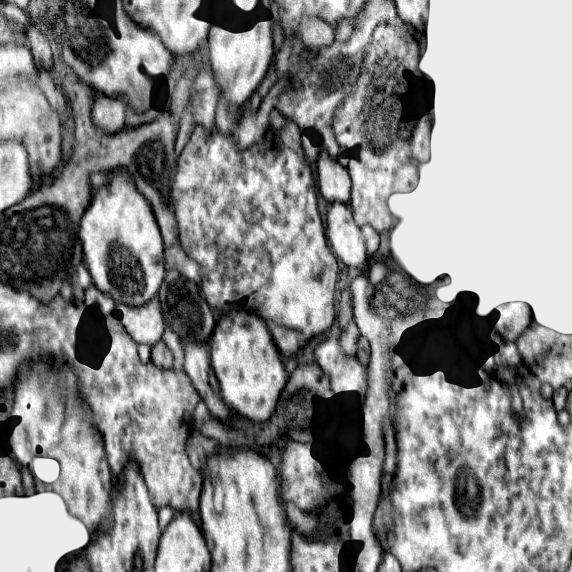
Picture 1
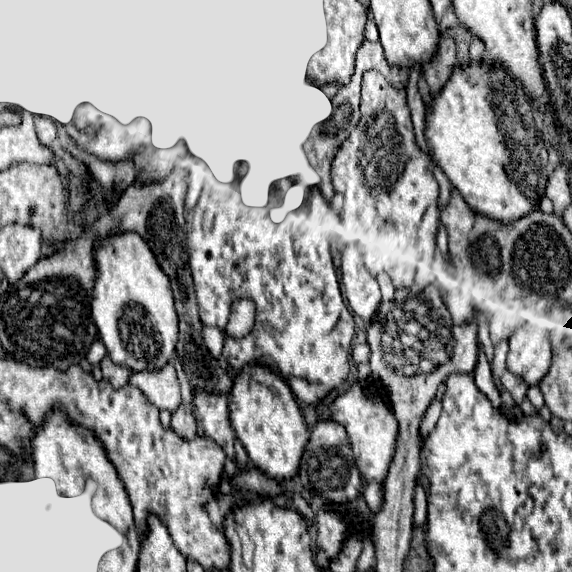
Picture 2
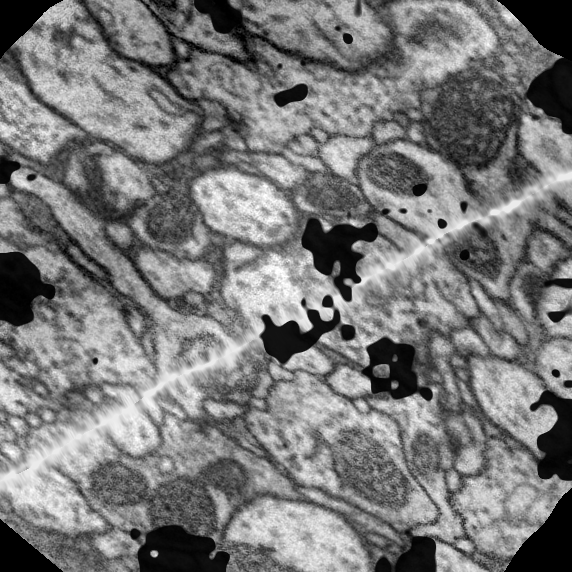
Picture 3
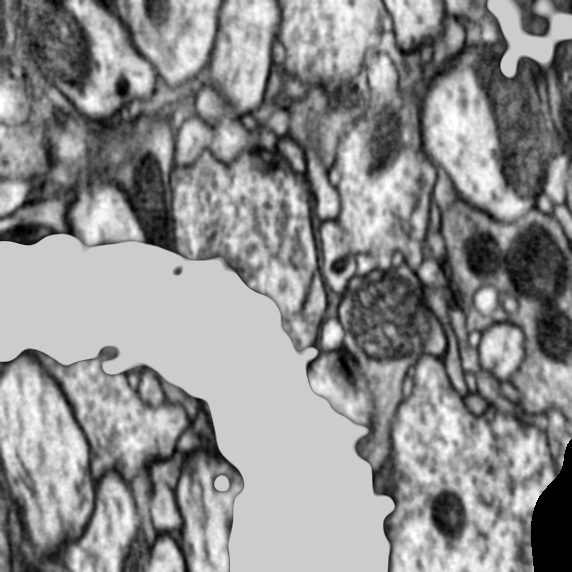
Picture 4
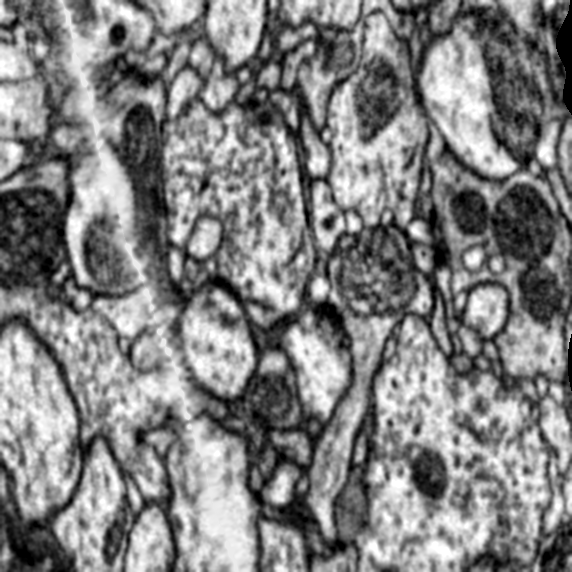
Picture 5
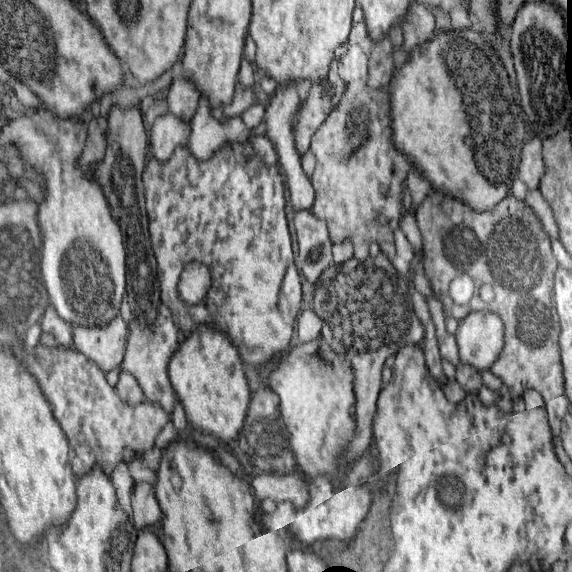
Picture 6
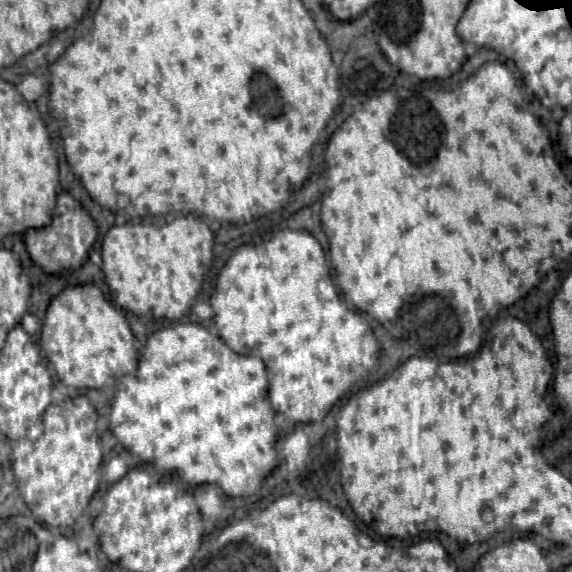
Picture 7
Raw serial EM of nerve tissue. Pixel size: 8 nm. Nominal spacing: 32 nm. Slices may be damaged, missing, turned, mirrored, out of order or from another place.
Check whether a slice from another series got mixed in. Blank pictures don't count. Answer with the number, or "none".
7

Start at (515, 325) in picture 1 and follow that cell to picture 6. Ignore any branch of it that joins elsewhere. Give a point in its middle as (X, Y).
(481, 336)

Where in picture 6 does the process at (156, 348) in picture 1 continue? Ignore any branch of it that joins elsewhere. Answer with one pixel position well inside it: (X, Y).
(130, 391)

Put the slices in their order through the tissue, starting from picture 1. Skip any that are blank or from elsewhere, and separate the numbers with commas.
1, 3, 2, 5, 4, 6

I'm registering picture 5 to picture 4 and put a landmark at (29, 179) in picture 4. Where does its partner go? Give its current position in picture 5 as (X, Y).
(29, 143)

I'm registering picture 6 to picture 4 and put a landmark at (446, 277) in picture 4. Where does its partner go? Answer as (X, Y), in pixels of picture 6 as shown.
(421, 265)

